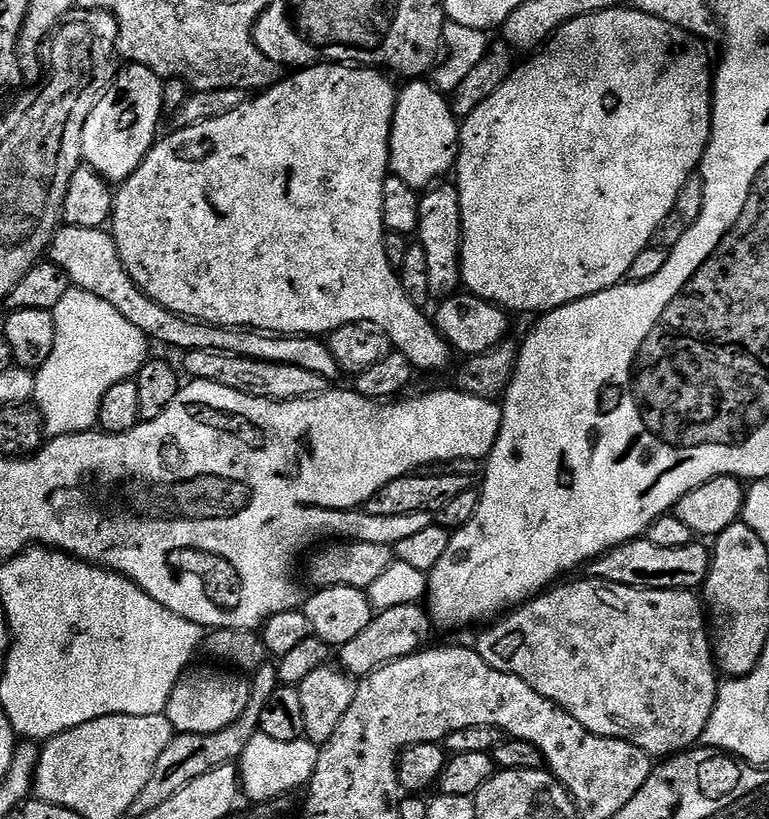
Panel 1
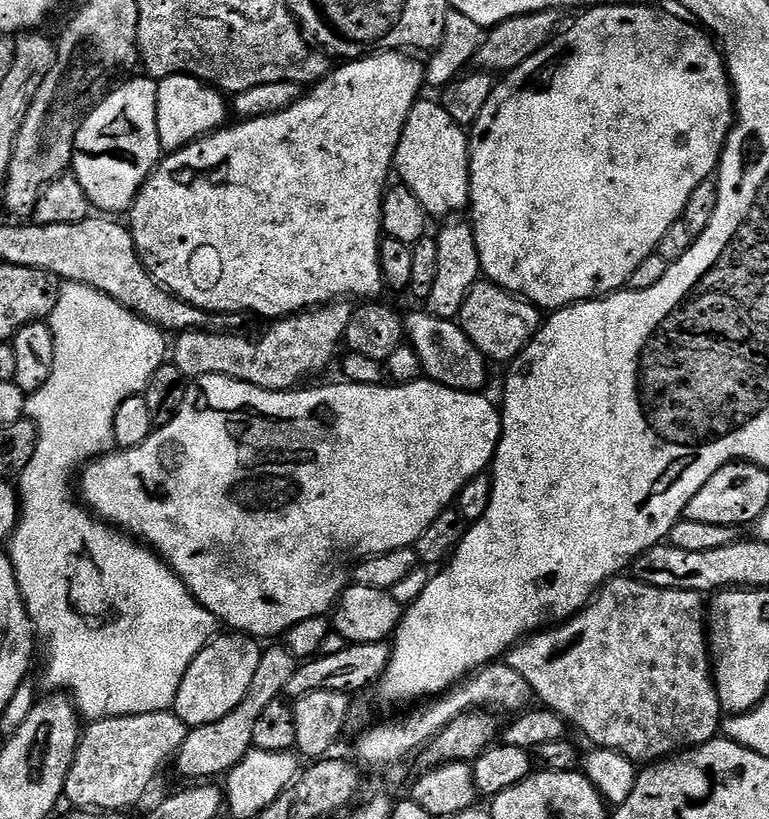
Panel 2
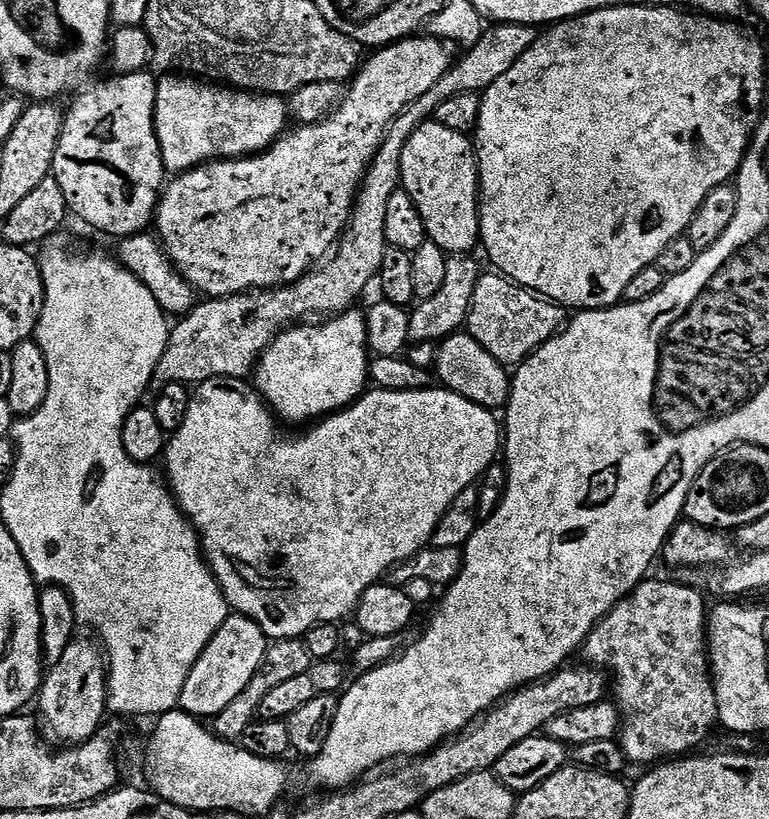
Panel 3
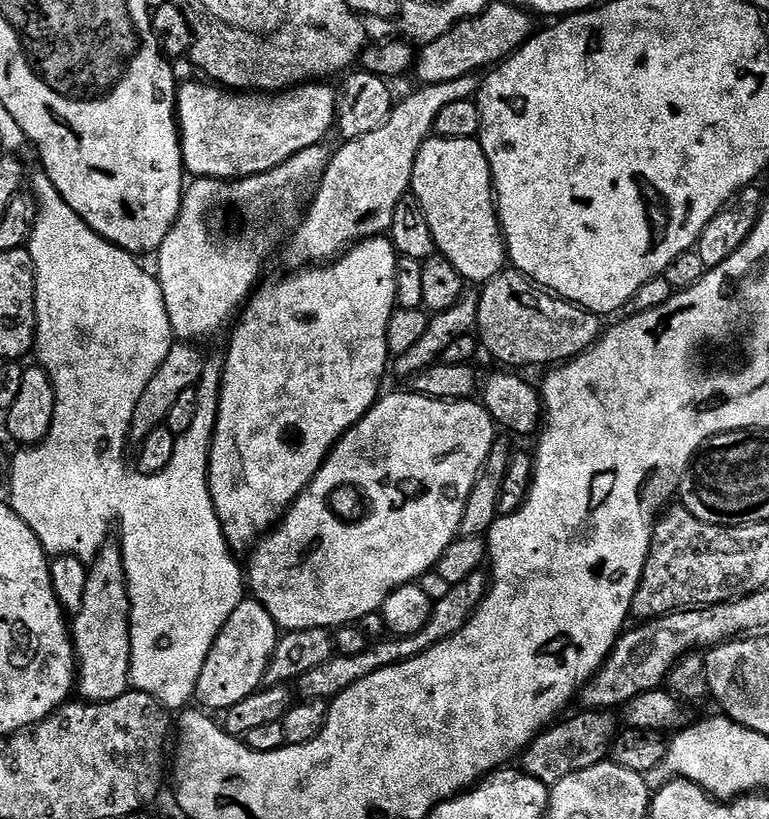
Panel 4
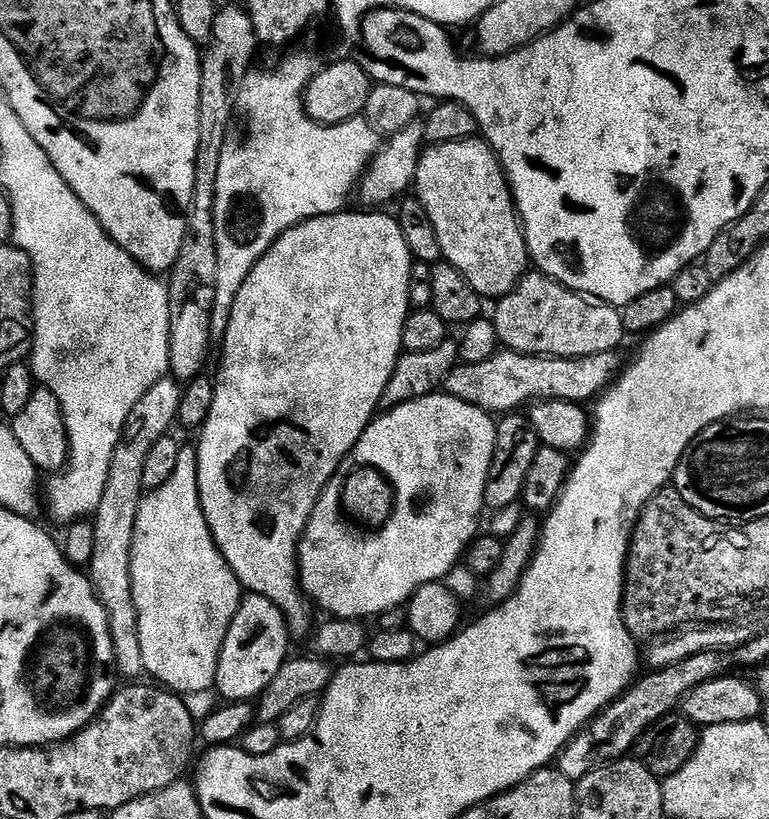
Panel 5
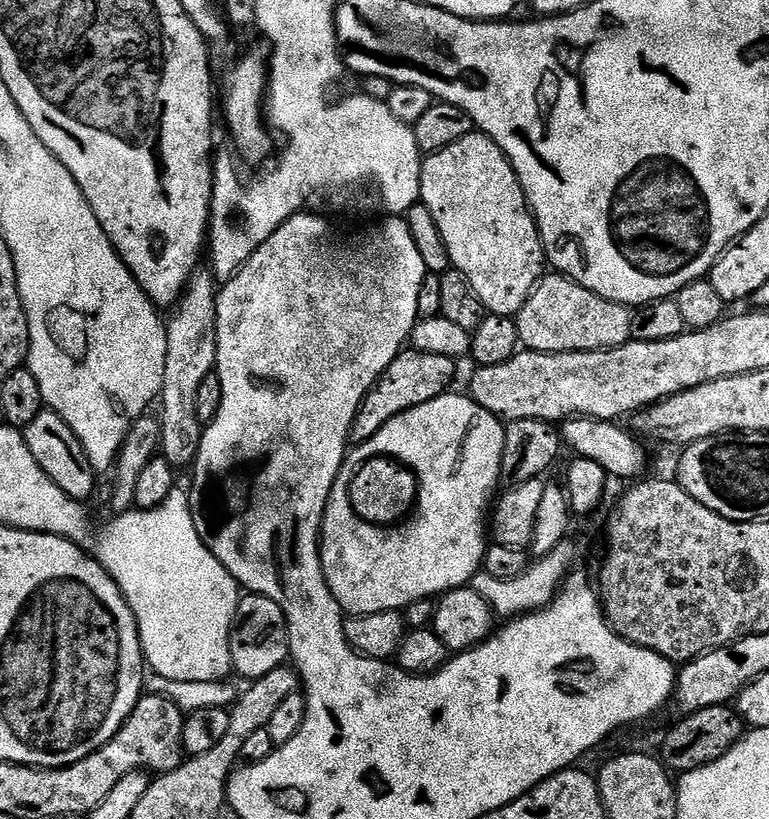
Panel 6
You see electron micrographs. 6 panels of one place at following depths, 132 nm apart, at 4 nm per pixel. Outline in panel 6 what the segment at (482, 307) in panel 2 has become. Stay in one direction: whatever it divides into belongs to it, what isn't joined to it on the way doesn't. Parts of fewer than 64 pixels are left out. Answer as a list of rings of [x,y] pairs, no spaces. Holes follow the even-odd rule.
[[[548,274],[532,289],[531,296],[514,319],[518,338],[525,349],[534,352],[602,352],[606,348],[620,348],[632,339],[630,334],[632,314],[633,309],[627,304],[602,298],[568,276]]]

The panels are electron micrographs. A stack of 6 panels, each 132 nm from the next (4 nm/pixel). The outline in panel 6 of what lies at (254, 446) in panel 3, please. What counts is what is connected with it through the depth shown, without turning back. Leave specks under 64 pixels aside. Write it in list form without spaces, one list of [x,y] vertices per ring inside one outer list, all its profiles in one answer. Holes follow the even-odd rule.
[[[445,394],[439,396],[438,398],[434,398],[434,402],[426,402],[422,406],[414,406],[410,410],[406,410],[402,414],[390,418],[390,422],[386,422],[386,426],[382,426],[382,430],[378,430],[378,434],[374,434],[374,438],[370,438],[364,444],[355,445],[355,447],[349,451],[348,455],[344,457],[344,467],[340,469],[338,478],[330,490],[330,498],[326,502],[326,510],[324,511],[324,521],[320,527],[320,561],[322,562],[322,570],[324,571],[326,582],[334,594],[334,598],[339,602],[345,613],[361,616],[362,614],[374,614],[375,612],[403,610],[407,608],[409,604],[413,604],[415,600],[436,598],[443,593],[451,592],[454,588],[463,588],[471,581],[468,579],[470,579],[476,571],[478,573],[481,571],[486,551],[486,543],[484,544],[484,536],[486,540],[486,521],[490,516],[490,505],[493,503],[494,497],[501,487],[500,467],[502,466],[505,425],[499,416],[490,414],[490,410],[486,410],[473,402],[471,395],[452,395],[453,394]],[[376,456],[387,456],[391,459],[398,460],[407,466],[411,472],[416,474],[416,483],[418,485],[416,490],[416,507],[411,513],[410,518],[405,519],[395,526],[368,524],[353,510],[352,503],[350,502],[348,487],[352,485],[352,473],[363,466],[367,460],[373,460]]]

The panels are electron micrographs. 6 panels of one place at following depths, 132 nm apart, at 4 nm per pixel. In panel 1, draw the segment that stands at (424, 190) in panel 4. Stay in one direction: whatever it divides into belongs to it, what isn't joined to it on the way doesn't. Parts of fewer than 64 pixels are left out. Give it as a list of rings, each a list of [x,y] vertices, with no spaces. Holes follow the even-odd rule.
[[[416,78],[399,89],[390,134],[391,175],[402,178],[402,182],[417,190],[427,190],[443,181],[447,177],[444,175],[455,169],[460,154],[460,124],[452,112],[449,97],[443,96],[435,83],[426,81]]]

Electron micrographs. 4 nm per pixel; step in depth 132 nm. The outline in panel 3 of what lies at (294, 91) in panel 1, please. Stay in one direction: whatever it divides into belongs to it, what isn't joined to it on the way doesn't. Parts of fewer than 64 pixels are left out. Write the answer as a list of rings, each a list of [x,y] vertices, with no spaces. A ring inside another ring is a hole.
[[[413,34],[406,40],[398,40],[394,44],[373,51],[369,55],[372,57],[369,60],[367,57],[366,63],[351,81],[345,100],[327,120],[322,120],[318,124],[305,124],[297,127],[297,132],[289,131],[265,152],[259,152],[253,156],[244,156],[240,159],[206,163],[201,167],[193,168],[192,171],[177,175],[176,181],[173,184],[171,181],[162,194],[162,201],[154,218],[154,224],[155,227],[160,227],[160,232],[158,231],[159,239],[161,241],[168,240],[166,251],[171,256],[172,263],[176,265],[180,275],[192,285],[193,289],[200,291],[201,288],[205,292],[203,295],[208,298],[241,296],[243,292],[283,288],[284,285],[292,284],[295,280],[301,280],[303,276],[307,276],[313,265],[323,261],[337,247],[338,241],[343,237],[348,226],[348,220],[352,216],[352,206],[356,202],[356,193],[360,191],[360,185],[364,183],[364,175],[367,174],[368,167],[372,165],[372,160],[378,154],[385,136],[388,135],[388,129],[403,114],[405,108],[409,108],[414,102],[418,102],[418,98],[422,98],[430,90],[434,90],[434,86],[438,86],[438,82],[447,74],[448,69],[453,67],[454,60],[448,57],[448,48],[449,45],[443,40],[436,40],[433,36],[427,34]],[[467,331],[456,332],[439,345],[436,353],[435,375],[440,375],[439,383],[447,388],[449,392],[456,392],[462,398],[474,402],[478,406],[489,410],[503,409],[512,397],[512,376],[505,365],[500,364],[487,350],[477,342],[473,336],[469,336]]]

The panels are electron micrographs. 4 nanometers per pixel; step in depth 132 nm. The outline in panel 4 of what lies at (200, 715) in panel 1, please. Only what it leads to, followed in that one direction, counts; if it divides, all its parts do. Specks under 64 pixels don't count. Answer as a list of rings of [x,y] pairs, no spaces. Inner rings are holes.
[[[245,598],[234,614],[230,614],[226,626],[222,626],[206,658],[206,666],[202,666],[202,674],[198,674],[195,699],[201,700],[205,704],[201,705],[208,710],[238,706],[242,698],[254,694],[264,684],[266,666],[274,654],[277,639],[276,623],[270,618],[266,606],[255,598]]]

